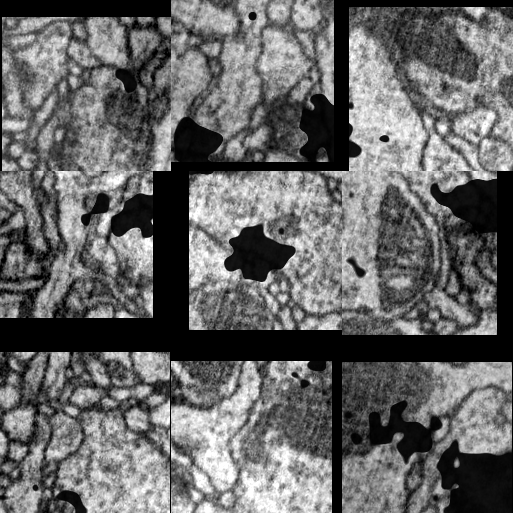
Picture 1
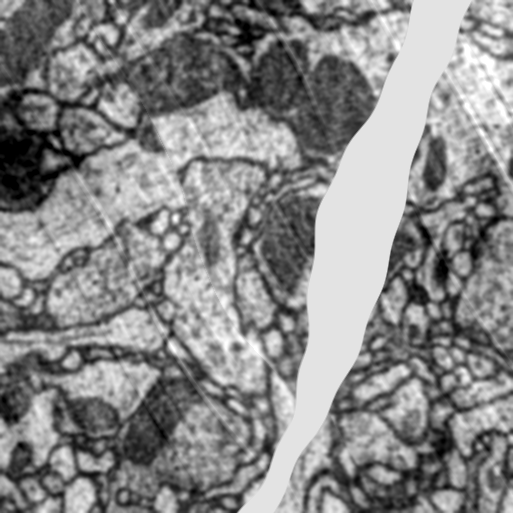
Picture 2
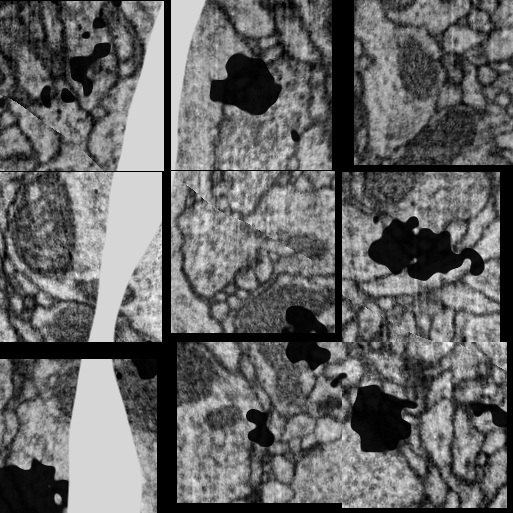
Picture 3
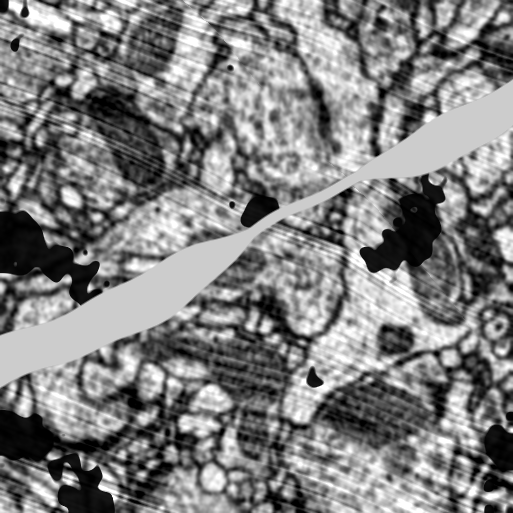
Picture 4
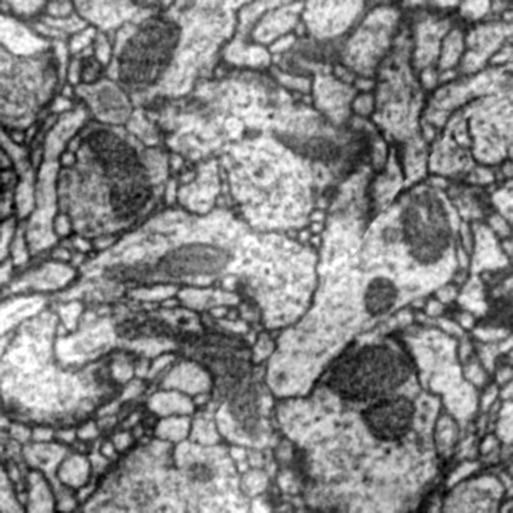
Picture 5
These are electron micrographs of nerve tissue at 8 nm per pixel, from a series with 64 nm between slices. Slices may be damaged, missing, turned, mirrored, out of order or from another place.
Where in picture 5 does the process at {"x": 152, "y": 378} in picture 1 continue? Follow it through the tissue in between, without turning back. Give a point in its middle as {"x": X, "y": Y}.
{"x": 192, "y": 379}

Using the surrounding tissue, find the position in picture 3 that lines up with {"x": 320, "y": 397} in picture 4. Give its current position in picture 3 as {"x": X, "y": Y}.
{"x": 214, "y": 354}

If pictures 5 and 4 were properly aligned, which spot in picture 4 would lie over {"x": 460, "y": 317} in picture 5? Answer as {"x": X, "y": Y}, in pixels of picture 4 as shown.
{"x": 475, "y": 370}

